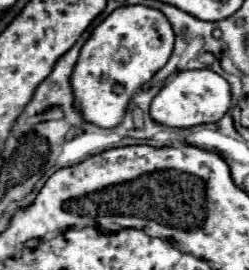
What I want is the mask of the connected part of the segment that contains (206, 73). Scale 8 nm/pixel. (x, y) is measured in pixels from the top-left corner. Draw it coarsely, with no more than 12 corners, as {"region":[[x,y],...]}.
{"region":[[211,68],[181,70],[151,102],[169,128],[219,122],[229,82]]}

